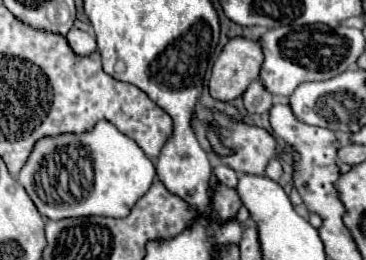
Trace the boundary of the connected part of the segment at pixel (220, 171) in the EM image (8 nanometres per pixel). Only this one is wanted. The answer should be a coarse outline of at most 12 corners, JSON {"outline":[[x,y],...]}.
{"outline":[[229,166],[213,168],[217,180],[229,188],[237,186],[237,174]]}

